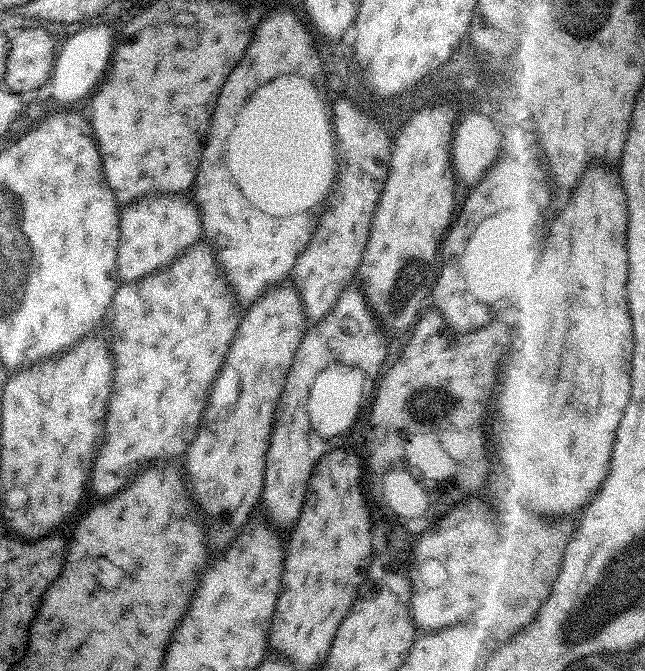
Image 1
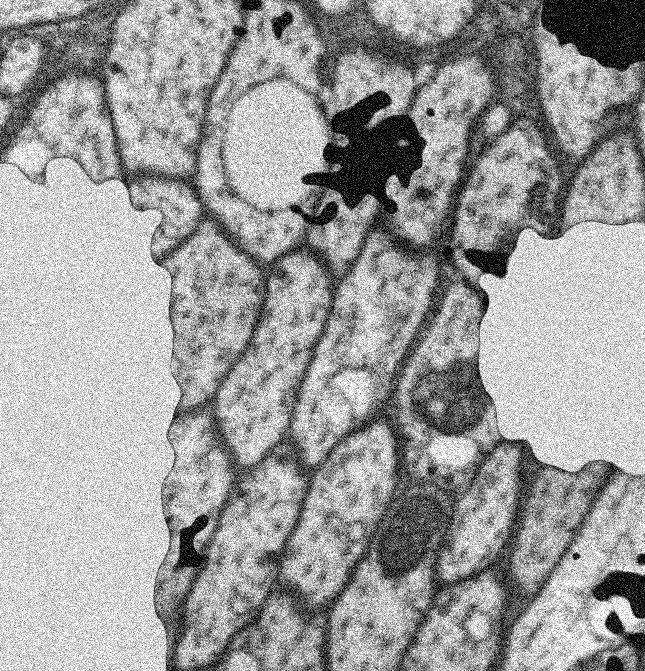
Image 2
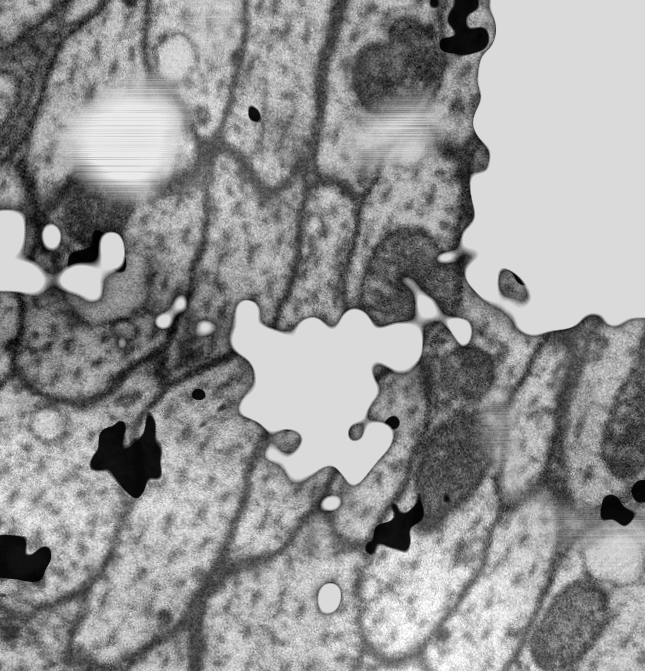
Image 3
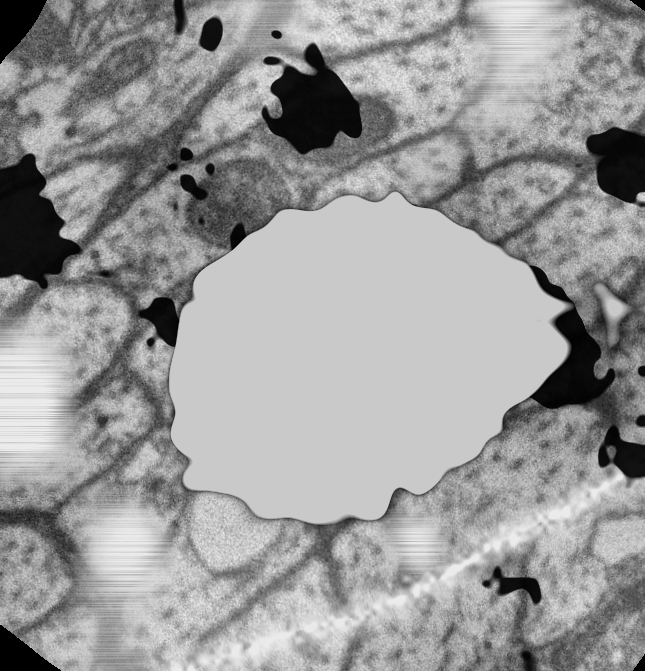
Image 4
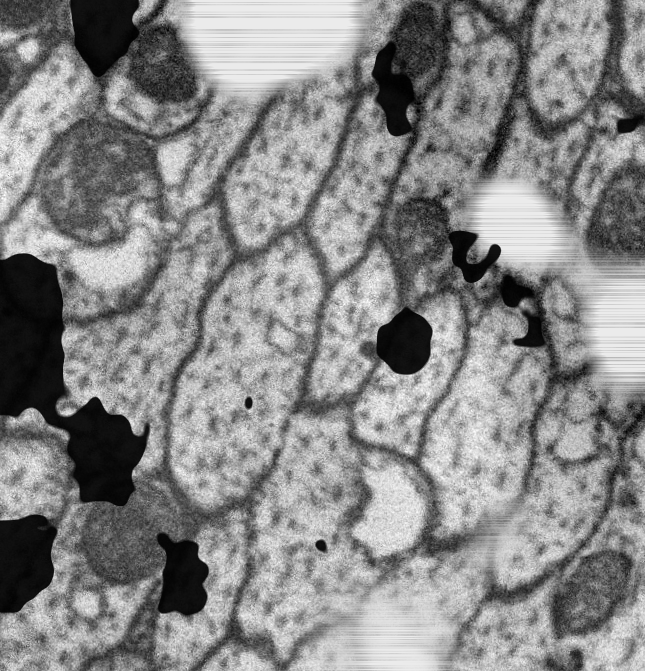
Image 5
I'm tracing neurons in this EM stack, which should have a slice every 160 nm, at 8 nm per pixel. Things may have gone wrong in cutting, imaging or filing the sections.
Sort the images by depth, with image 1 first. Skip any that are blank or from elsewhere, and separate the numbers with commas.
1, 2, 4, 3, 5

